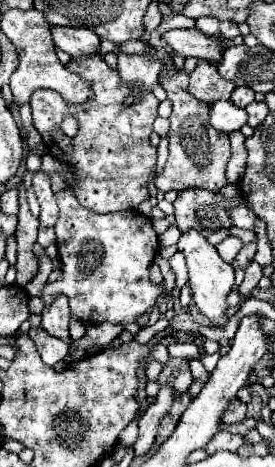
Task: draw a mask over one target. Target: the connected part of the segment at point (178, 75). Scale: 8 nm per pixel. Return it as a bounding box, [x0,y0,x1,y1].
[150,53,230,191]

